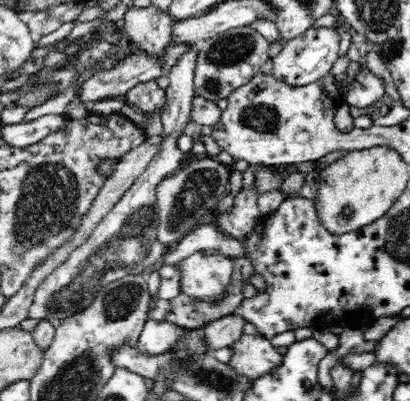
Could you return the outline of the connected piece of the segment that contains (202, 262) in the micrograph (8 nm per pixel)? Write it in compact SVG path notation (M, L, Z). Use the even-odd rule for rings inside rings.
M196 250L174 265L180 275L180 290L198 300L218 298L233 274L233 260L220 253Z

